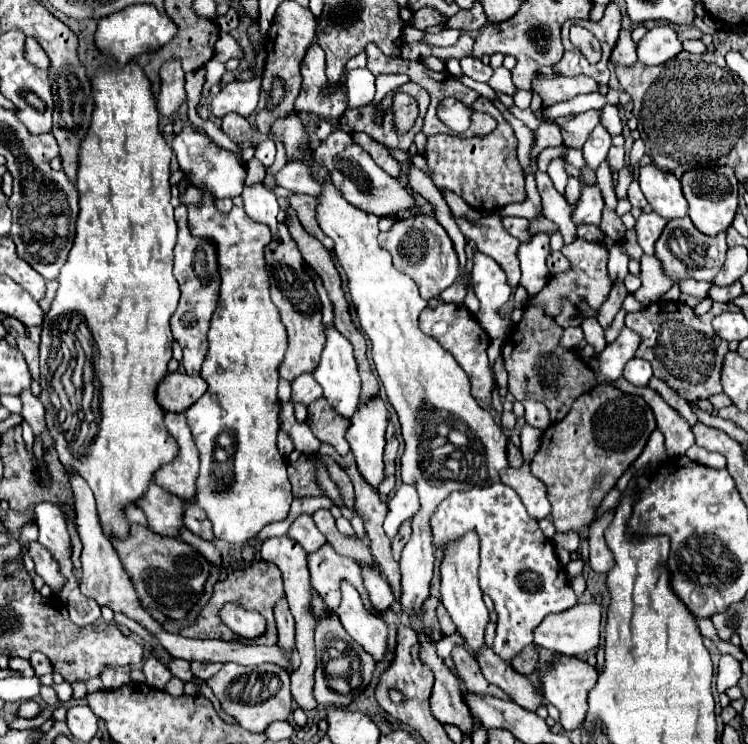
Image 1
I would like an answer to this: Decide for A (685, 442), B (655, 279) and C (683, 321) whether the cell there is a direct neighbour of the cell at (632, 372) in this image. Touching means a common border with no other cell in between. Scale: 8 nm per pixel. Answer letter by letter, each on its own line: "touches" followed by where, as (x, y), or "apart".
A: touches (632, 383)
B: apart
C: touches (648, 361)

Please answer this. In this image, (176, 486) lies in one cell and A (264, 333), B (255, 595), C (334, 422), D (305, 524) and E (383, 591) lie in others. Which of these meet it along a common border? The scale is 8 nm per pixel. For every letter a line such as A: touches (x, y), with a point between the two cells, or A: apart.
A: touches (198, 453)
B: apart
C: apart
D: apart
E: apart

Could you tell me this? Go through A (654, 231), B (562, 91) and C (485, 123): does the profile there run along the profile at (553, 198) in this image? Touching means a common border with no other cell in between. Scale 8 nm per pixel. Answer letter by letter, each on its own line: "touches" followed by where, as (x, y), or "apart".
A: apart
B: apart
C: apart

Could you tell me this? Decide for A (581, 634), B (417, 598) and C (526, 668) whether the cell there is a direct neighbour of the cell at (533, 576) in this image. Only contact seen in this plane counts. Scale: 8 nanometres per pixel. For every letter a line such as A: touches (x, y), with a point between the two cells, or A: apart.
A: touches (547, 615)
B: touches (444, 499)
C: touches (520, 652)

